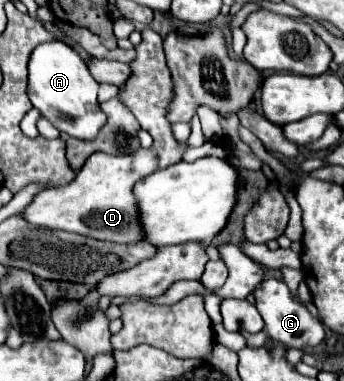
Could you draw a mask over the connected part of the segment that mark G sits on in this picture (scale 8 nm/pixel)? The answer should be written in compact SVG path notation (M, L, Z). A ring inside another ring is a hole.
M267 278L255 288L255 306L265 322L265 332L273 342L279 342L287 348L315 348L325 340L325 326L307 310L305 304L297 302L283 280Z

